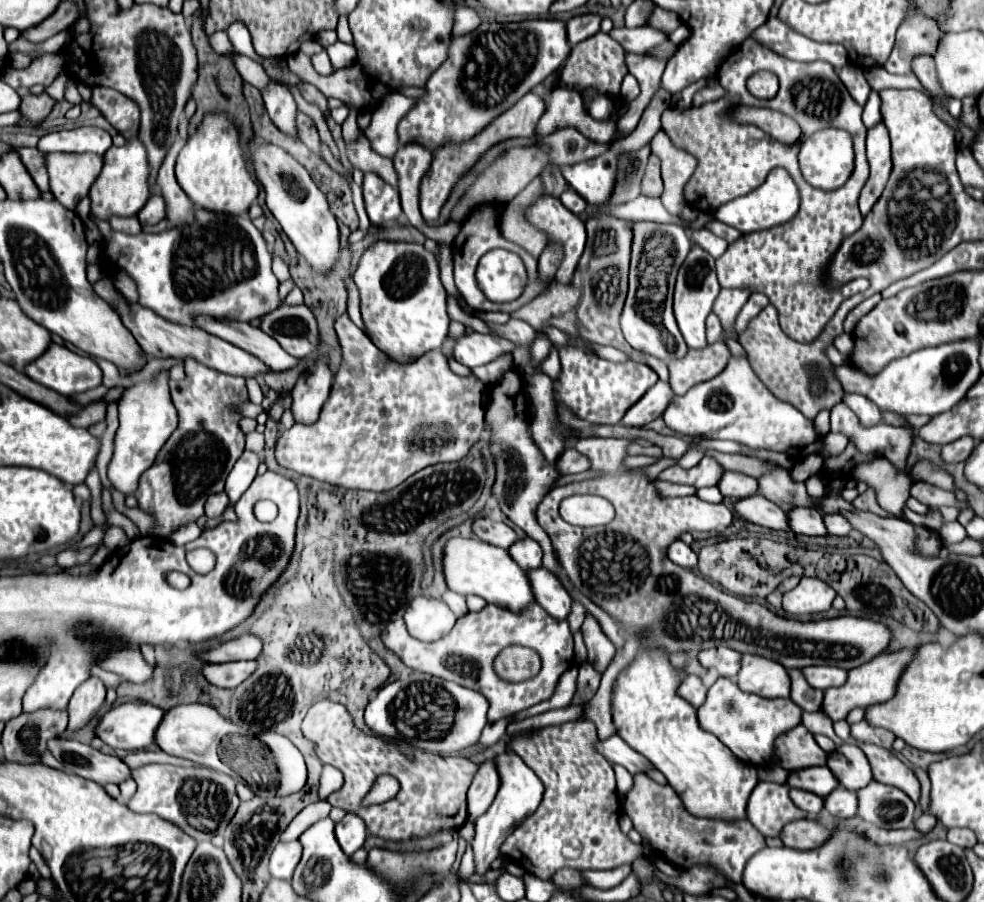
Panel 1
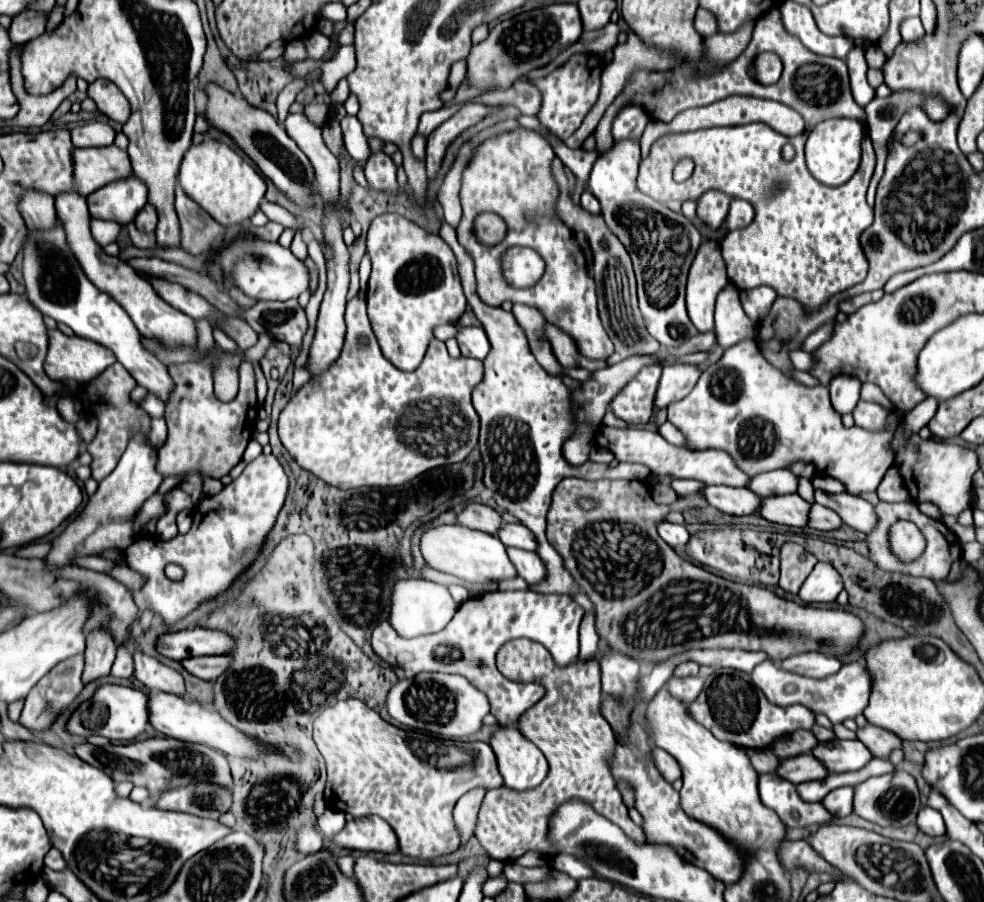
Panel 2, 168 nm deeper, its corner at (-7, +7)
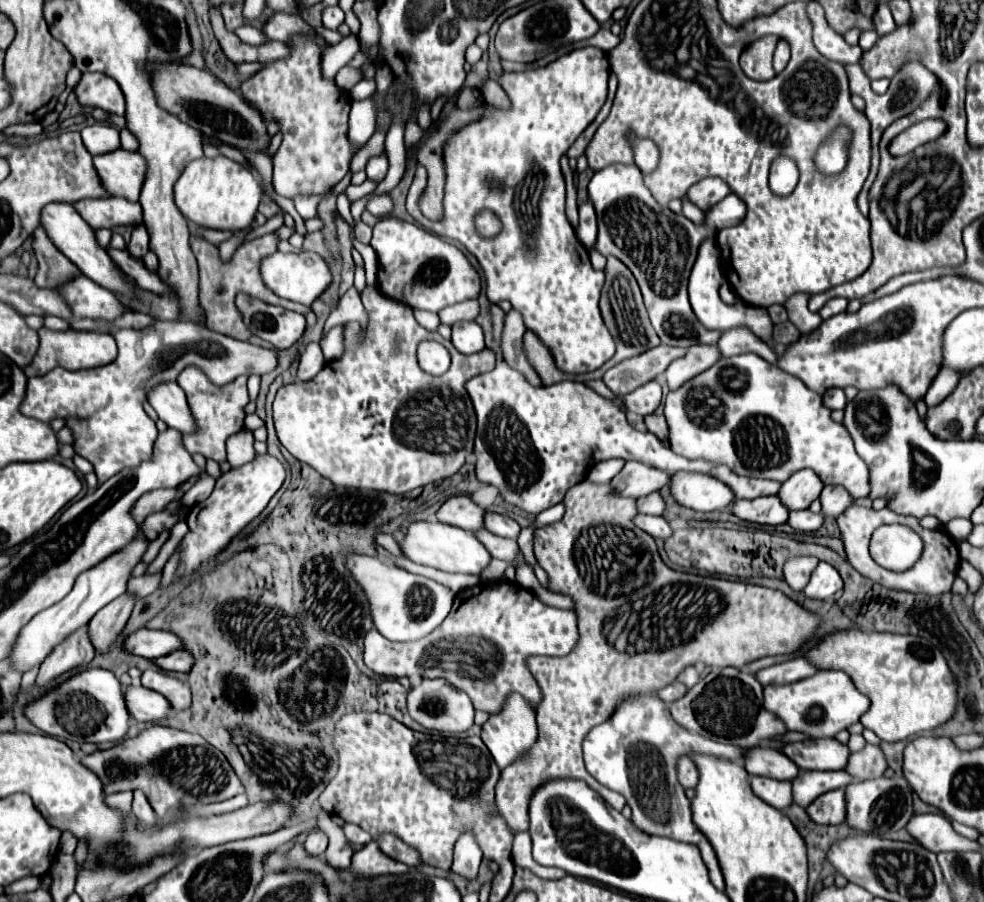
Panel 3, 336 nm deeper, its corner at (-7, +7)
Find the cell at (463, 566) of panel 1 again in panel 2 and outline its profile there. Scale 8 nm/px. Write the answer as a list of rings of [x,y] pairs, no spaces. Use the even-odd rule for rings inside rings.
[[[461,524],[437,526],[427,530],[421,538],[421,552],[431,568],[457,576],[471,584],[499,584],[517,578],[517,570],[507,556],[507,548],[505,544],[501,544],[501,540],[497,540],[497,536],[465,528]]]

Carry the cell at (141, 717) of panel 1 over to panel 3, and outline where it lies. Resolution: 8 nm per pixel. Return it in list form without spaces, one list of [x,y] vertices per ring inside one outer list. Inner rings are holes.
[[[87,668],[69,680],[57,684],[45,696],[25,706],[25,716],[43,732],[61,740],[75,742],[119,742],[129,730],[131,716],[125,708],[125,696],[113,672],[103,668]]]

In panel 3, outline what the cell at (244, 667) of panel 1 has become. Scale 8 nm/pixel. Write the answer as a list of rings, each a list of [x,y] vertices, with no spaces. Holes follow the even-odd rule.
[[[177,650],[171,652],[169,656],[159,656],[153,660],[155,666],[163,668],[163,670],[177,670],[177,672],[189,672],[189,668],[193,666],[193,658],[189,652],[185,650]]]

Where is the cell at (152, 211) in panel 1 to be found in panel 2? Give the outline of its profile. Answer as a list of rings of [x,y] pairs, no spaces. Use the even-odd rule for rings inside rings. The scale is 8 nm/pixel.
[[[147,204],[137,216],[135,216],[135,224],[139,230],[143,232],[153,232],[157,226],[157,210],[153,208],[153,204]]]

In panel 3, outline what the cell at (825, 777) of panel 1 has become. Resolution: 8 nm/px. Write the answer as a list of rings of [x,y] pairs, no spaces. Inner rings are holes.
[[[749,748],[745,750],[745,770],[753,776],[769,776],[775,780],[793,780],[799,774],[799,768],[773,748]]]

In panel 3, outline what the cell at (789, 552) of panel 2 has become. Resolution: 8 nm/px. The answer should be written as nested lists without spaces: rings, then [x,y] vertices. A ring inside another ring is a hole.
[[[797,556],[797,558],[789,558],[785,564],[785,582],[793,588],[793,590],[803,590],[809,582],[811,572],[815,570],[815,566],[819,564],[817,558],[813,556]]]

